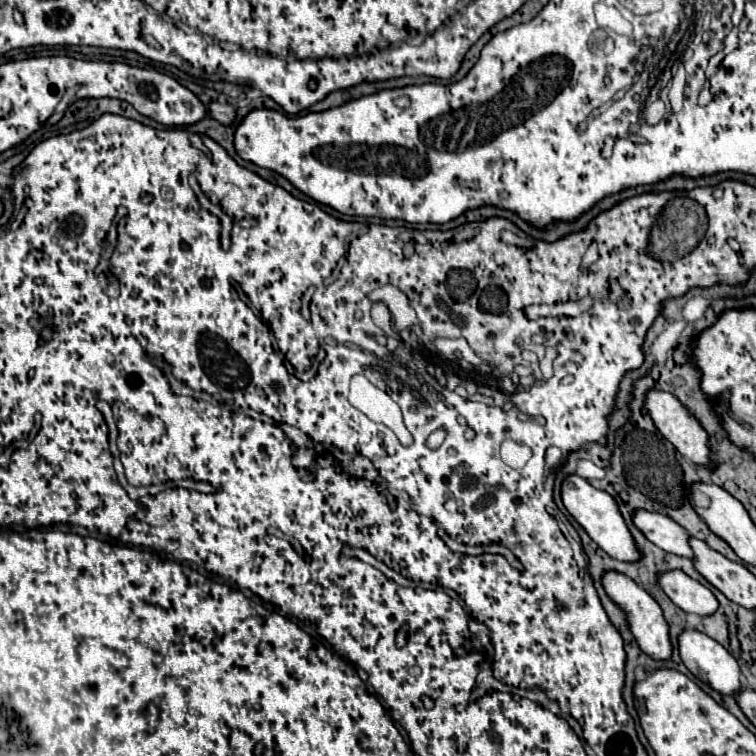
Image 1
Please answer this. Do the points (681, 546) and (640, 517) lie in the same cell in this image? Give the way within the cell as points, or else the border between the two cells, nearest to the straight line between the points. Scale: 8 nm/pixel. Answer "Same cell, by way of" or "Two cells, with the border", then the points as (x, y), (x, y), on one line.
Same cell, by way of (671, 539)

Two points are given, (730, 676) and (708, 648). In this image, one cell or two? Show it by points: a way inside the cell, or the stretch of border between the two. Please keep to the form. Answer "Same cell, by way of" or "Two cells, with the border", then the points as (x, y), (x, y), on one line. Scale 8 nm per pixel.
Same cell, by way of (713, 665)

